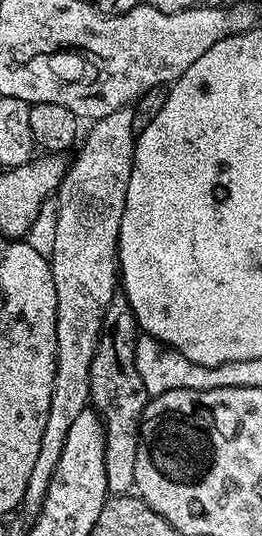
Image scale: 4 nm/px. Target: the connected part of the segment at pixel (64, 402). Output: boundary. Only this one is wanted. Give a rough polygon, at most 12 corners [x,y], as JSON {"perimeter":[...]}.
{"perimeter":[[91,122],[54,194],[56,370],[22,513],[36,518],[118,293],[138,131]]}

